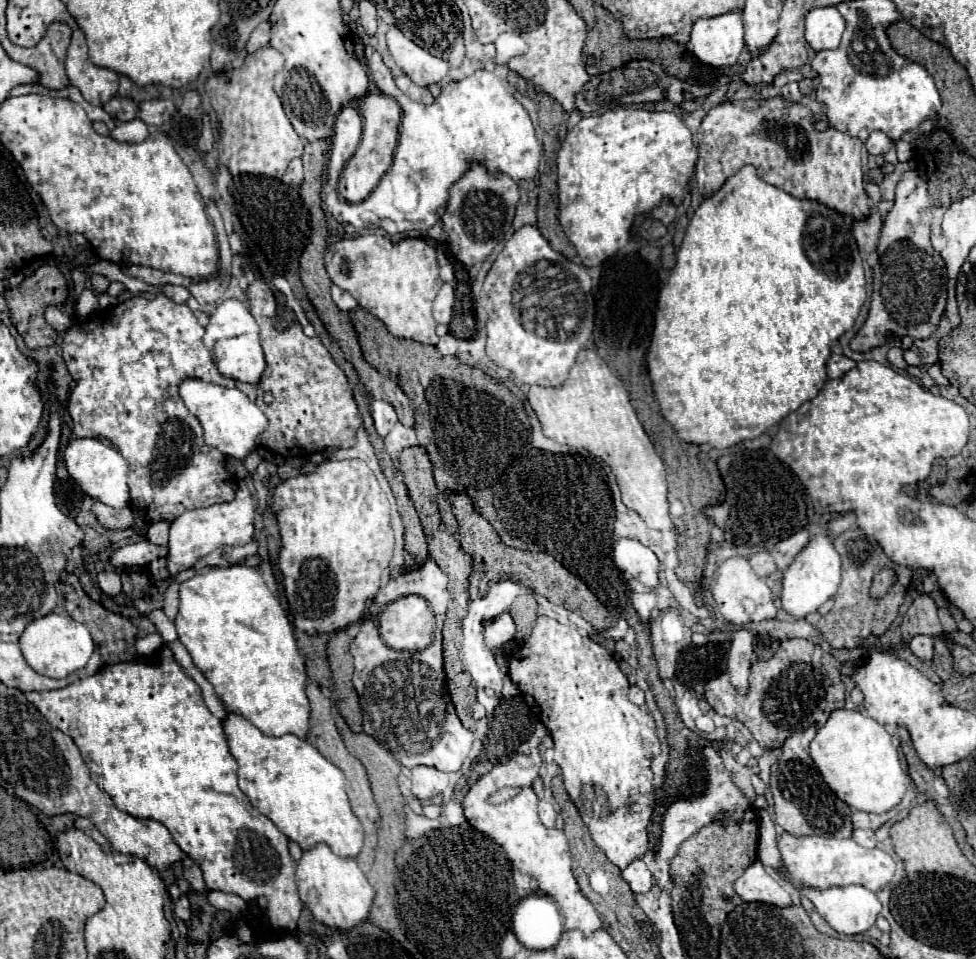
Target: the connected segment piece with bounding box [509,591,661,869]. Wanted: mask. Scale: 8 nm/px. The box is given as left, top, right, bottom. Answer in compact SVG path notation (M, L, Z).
M531 591L537 601L537 619L529 641L517 649L509 659L509 677L523 693L529 709L553 735L555 763L561 769L565 789L579 809L589 833L599 849L619 869L627 867L633 859L647 853L647 827L651 823L655 805L655 787L651 759L661 753L657 727L649 711L639 709L627 699L629 681L621 673L617 661L607 653L605 647L591 641L589 636L579 635L573 623L589 623L579 613L555 605L543 595Z

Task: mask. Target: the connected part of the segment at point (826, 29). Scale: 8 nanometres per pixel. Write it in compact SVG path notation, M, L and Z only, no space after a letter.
M817 7L805 17L805 39L815 51L837 49L845 19L835 7Z

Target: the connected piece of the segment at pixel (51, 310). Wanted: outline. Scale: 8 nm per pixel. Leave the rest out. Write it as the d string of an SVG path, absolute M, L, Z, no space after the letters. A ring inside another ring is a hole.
M49 305L49 307L45 309L45 321L47 321L55 331L67 331L67 329L71 327L69 317L63 315L63 313L59 311L59 307L53 307L53 305Z

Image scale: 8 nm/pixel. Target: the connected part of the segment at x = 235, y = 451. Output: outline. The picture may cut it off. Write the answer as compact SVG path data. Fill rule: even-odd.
M185 379L179 385L179 395L185 407L201 421L207 445L237 459L245 459L249 451L257 447L257 437L265 431L267 417L253 401L249 401L243 391L239 391L237 387L227 389L201 379Z

